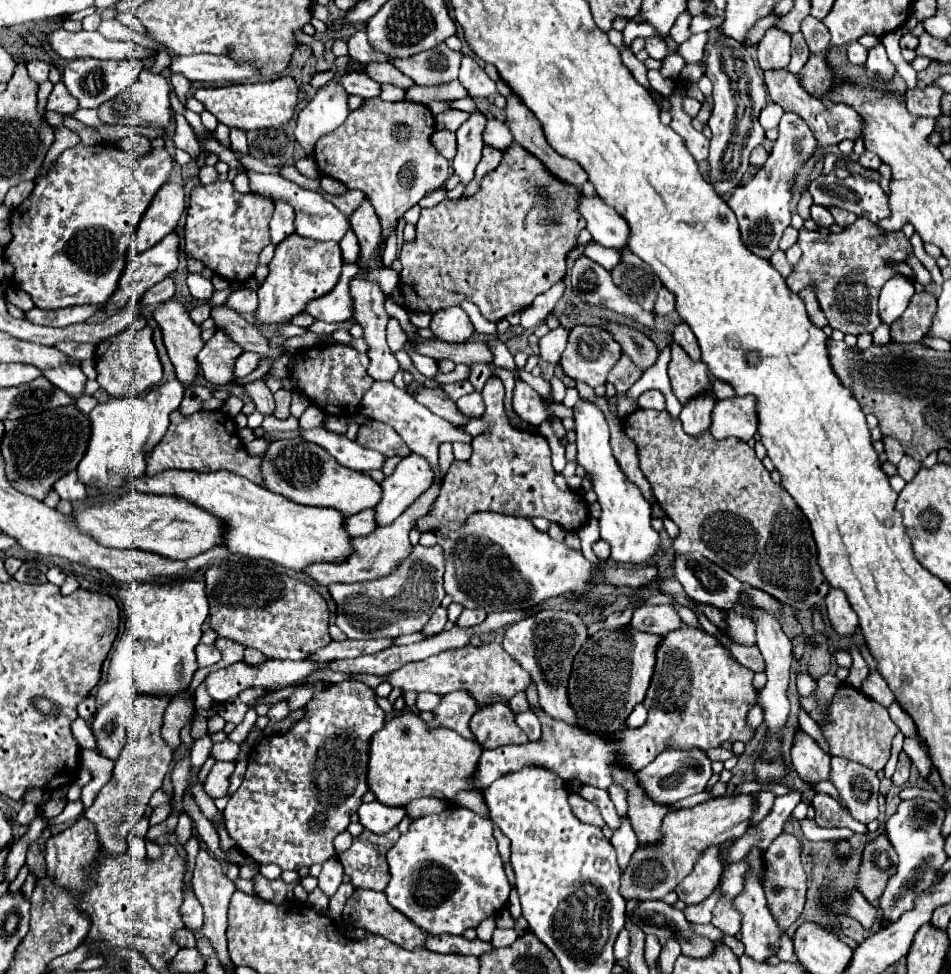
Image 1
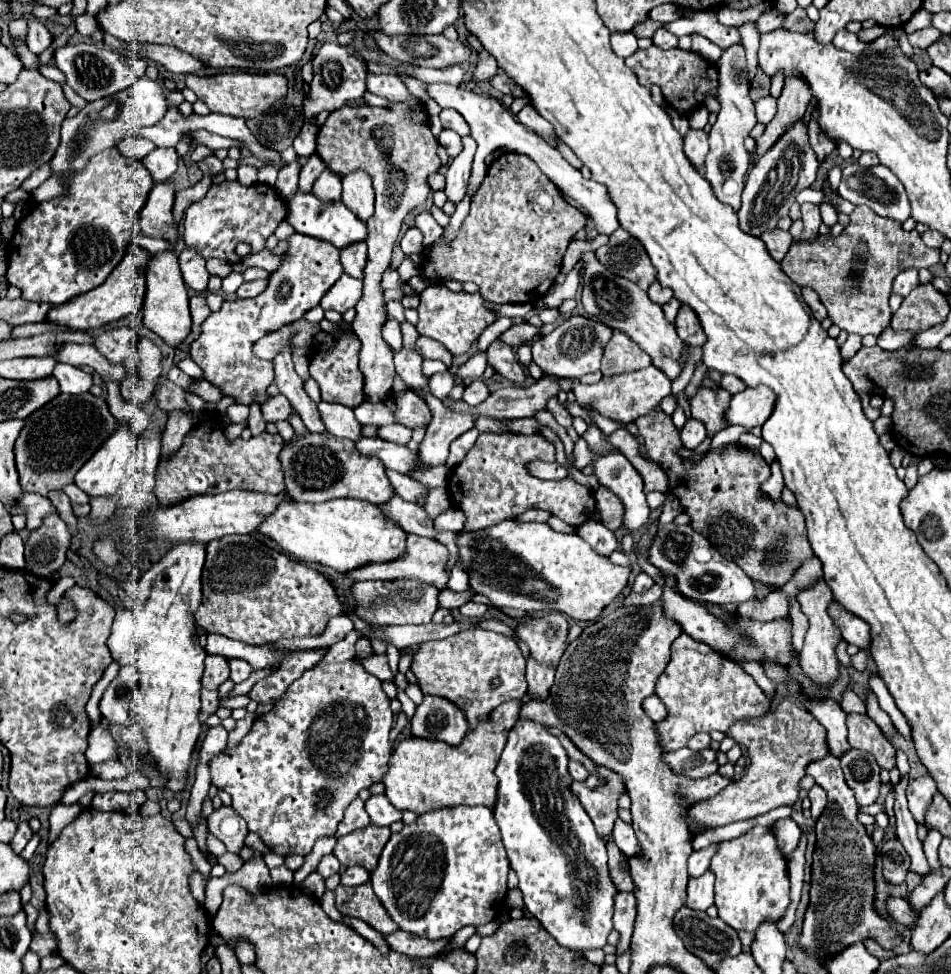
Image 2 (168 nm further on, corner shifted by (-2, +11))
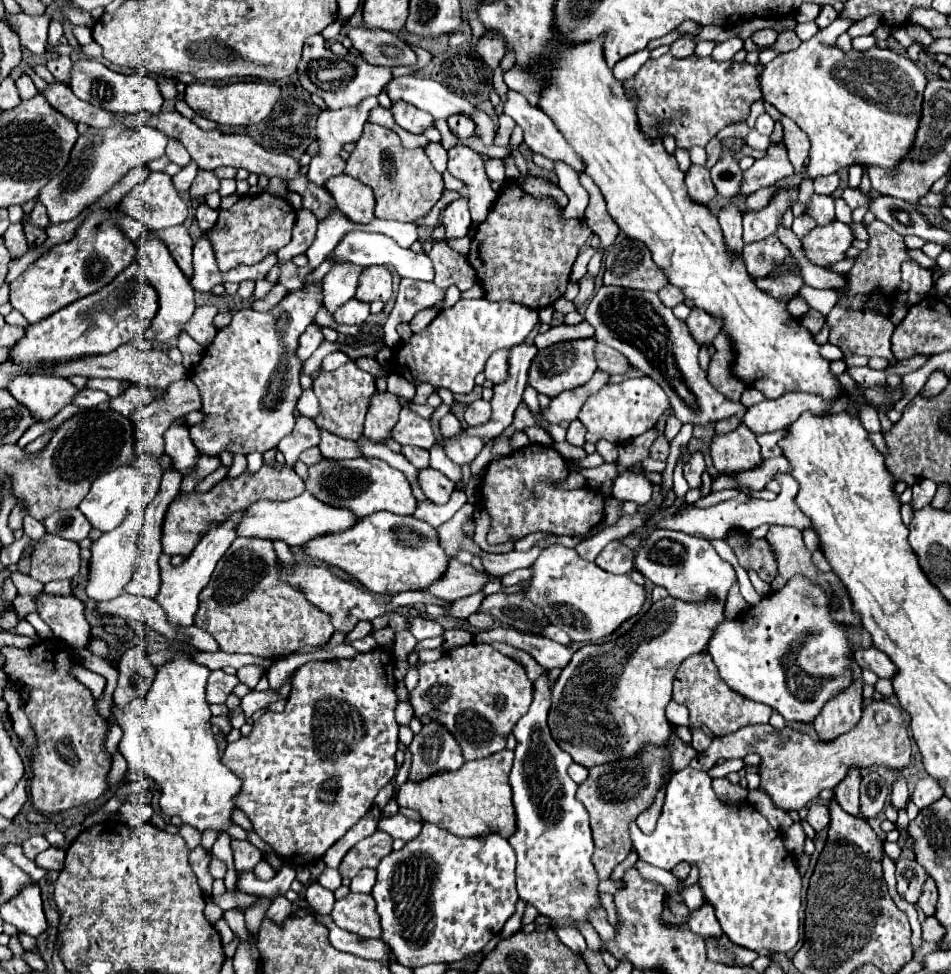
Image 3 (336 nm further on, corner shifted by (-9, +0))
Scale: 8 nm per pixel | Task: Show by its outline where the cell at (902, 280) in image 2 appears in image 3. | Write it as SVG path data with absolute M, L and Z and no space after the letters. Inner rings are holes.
M914 259L902 263L902 281L910 285L910 291L916 291L920 297L926 297L932 287L932 271L920 267Z

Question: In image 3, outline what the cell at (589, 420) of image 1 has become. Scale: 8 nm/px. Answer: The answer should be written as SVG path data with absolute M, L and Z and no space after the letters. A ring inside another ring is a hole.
M624 471L614 481L612 495L620 501L634 501L636 505L646 505L652 497L652 483L642 473Z

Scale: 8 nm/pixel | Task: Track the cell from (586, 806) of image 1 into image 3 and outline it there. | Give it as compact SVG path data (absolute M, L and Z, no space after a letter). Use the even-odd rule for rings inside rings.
M672 725L670 739L664 747L646 747L644 751L640 751L640 755L632 759L616 759L616 763L596 765L588 769L590 771L588 779L578 785L576 799L590 813L590 827L596 845L592 865L596 867L600 881L608 879L612 869L620 865L632 851L630 823L654 803L658 791L664 785L664 771L676 773L688 767L694 757L696 757L694 747L682 743L676 735L676 727Z

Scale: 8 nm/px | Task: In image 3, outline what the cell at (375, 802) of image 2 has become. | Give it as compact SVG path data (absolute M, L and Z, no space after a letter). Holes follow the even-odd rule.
M394 815L394 817L382 817L380 823L378 823L378 829L390 833L394 839L402 839L402 841L410 841L410 839L416 839L416 835L420 833L420 827L422 823L420 821L412 821L404 815Z

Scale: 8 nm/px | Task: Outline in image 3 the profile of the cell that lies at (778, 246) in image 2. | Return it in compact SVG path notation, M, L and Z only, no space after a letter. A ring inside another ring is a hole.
M772 235L760 243L746 245L742 251L742 259L748 267L748 273L754 279L758 279L758 277L766 277L772 269L776 269L788 253L790 251L778 241L778 237Z

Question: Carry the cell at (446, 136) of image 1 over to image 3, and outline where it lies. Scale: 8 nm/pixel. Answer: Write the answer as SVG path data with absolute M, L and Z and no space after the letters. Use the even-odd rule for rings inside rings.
M452 147L448 151L448 171L468 185L470 213L474 223L482 223L488 215L488 203L496 197L490 189L490 179L484 171L484 161L468 147Z

